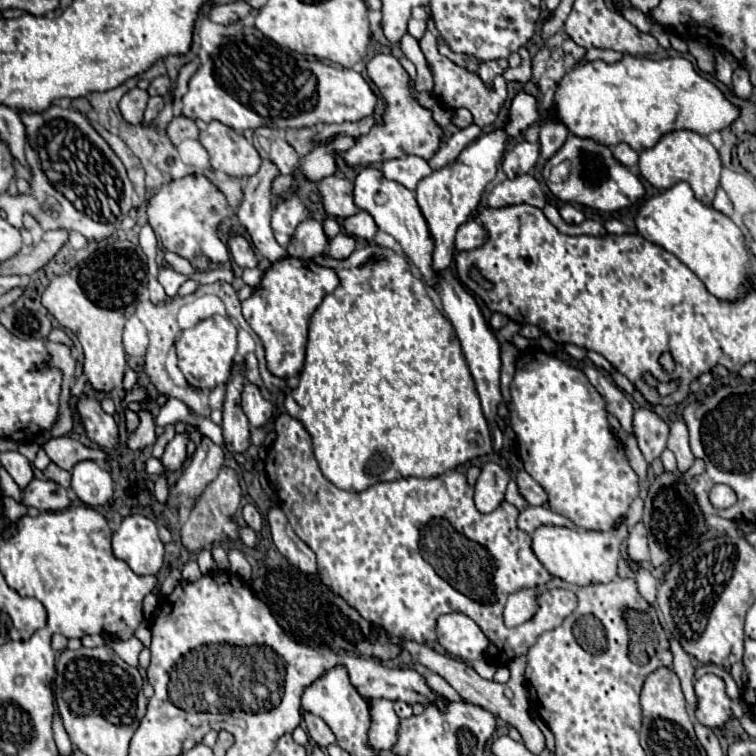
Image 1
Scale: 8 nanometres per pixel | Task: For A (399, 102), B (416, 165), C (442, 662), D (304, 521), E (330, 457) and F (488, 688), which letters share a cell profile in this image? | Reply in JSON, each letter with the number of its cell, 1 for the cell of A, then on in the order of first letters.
{"A":1,"B":2,"C":3,"D":4,"E":5,"F":3}

